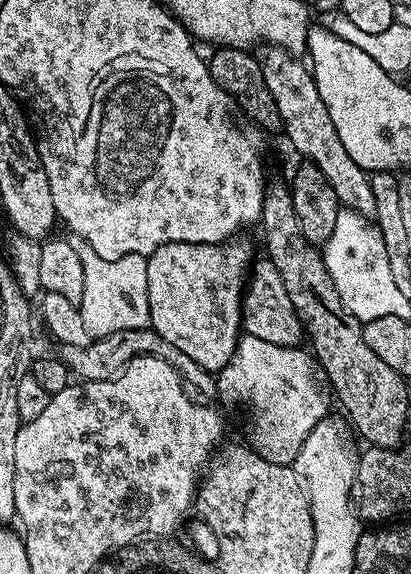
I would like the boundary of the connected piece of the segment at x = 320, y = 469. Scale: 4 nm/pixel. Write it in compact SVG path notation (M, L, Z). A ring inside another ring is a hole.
M326 416L311 430L291 465L305 483L312 514L312 527L315 528L314 542L323 546L329 546L329 544L355 546L363 529L362 521L352 507L356 461L347 440L348 423L340 417L339 419L333 417Z

